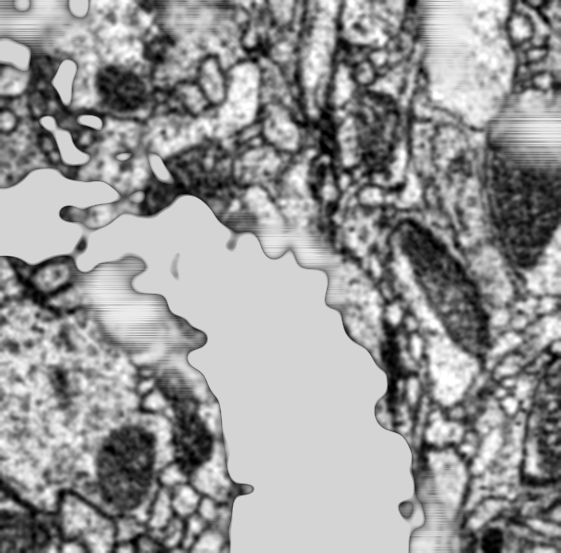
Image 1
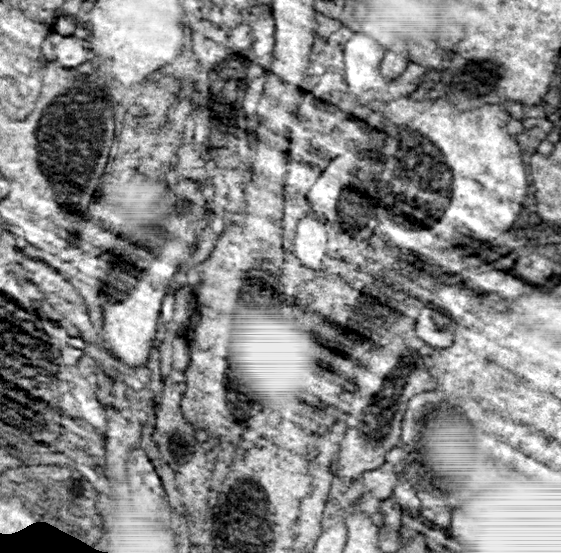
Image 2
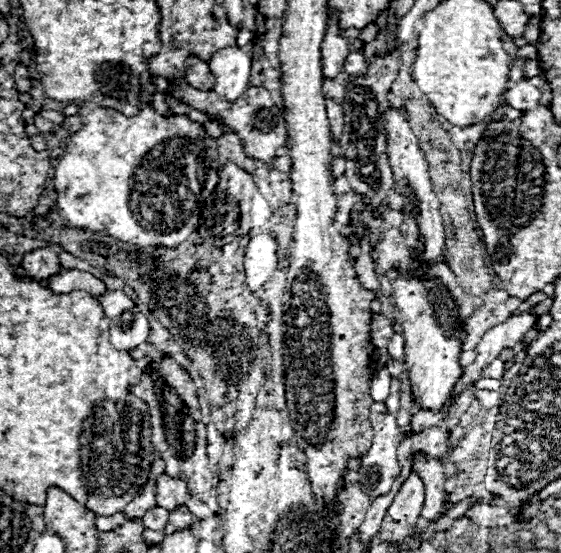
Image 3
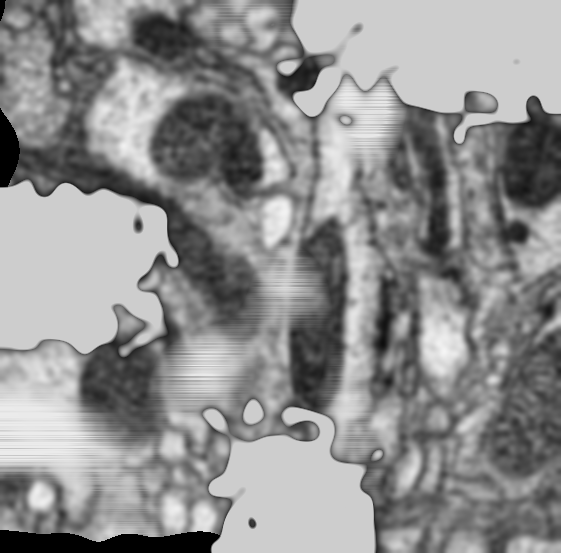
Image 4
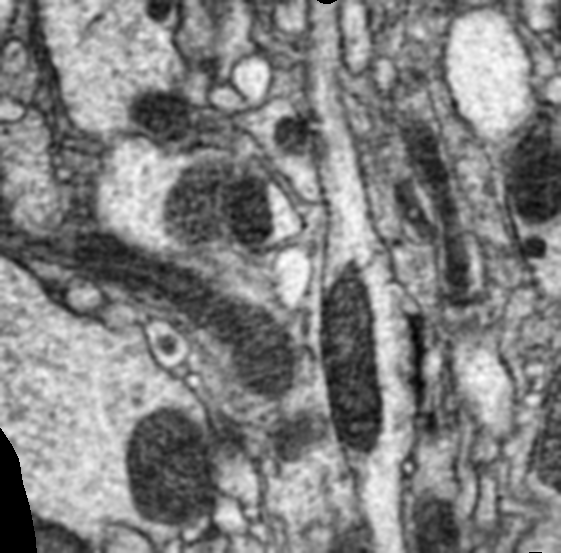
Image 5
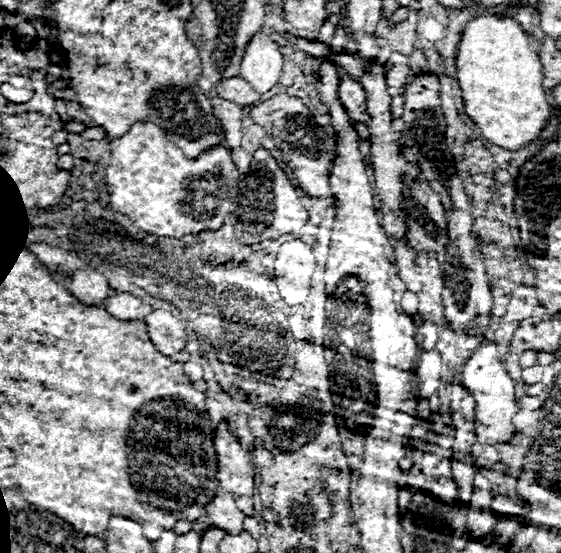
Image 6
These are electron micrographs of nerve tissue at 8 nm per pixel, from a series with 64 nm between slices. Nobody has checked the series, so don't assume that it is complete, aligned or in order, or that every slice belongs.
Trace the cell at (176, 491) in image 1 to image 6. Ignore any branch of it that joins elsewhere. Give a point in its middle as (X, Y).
(224, 511)

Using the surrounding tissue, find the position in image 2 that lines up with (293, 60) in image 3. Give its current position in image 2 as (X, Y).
(300, 42)

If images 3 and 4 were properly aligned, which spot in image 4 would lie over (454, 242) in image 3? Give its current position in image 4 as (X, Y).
(472, 216)

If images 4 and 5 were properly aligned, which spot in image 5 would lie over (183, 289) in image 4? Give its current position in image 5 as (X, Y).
(213, 355)

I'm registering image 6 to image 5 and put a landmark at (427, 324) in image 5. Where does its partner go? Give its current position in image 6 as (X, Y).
(428, 321)

